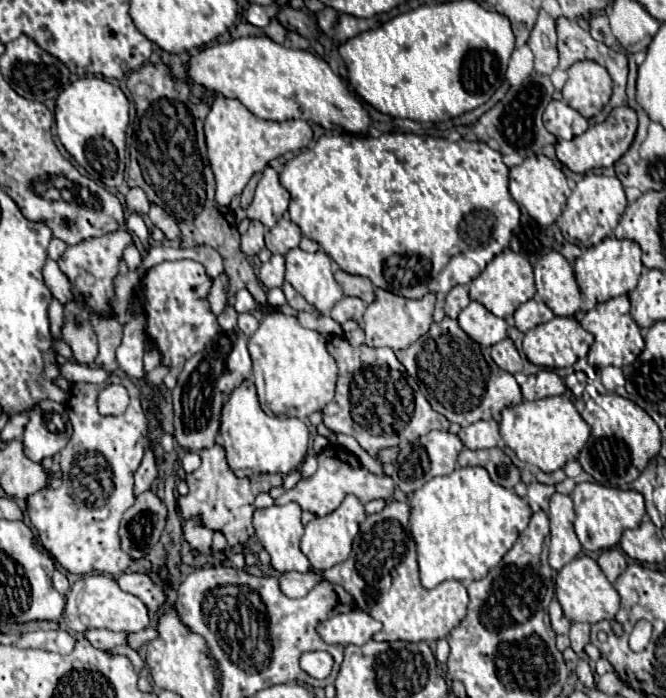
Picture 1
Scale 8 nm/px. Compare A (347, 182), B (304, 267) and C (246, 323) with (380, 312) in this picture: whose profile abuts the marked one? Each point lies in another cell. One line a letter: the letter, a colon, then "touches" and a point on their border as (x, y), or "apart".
A: touches (402, 295)
B: apart
C: apart

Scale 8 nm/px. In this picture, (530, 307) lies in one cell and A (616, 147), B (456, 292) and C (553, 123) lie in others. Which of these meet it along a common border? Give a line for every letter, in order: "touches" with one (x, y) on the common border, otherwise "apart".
A: apart
B: apart
C: apart

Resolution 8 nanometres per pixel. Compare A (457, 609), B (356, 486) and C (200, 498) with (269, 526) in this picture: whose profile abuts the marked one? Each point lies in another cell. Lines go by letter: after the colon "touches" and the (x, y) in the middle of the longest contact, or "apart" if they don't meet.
A: touches (295, 570)
B: touches (290, 502)
C: touches (252, 523)

